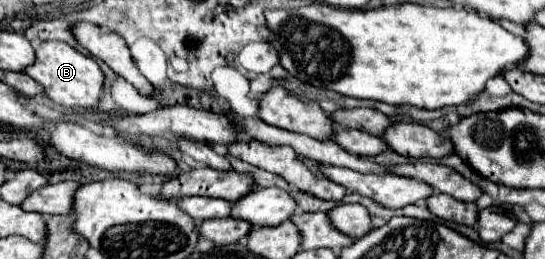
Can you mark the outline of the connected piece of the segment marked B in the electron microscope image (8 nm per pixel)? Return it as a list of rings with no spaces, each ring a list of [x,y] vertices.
[[[43,41],[35,49],[35,63],[25,69],[25,73],[35,79],[45,95],[63,105],[63,107],[85,107],[85,109],[95,109],[99,105],[99,99],[103,95],[103,73],[95,59],[81,55],[67,43],[57,43],[57,41]]]

